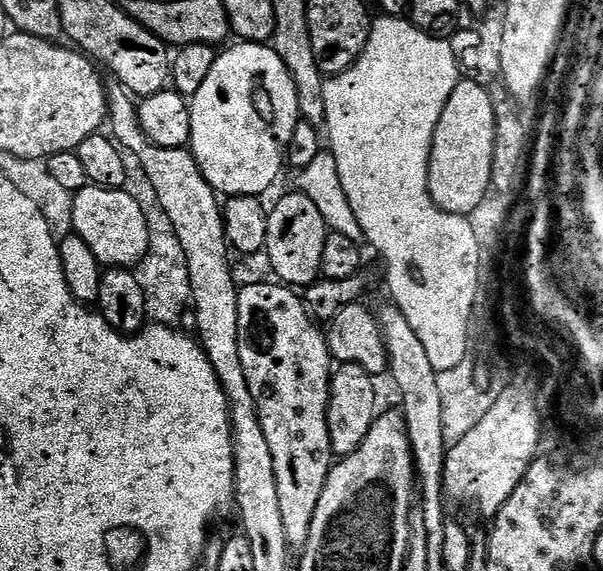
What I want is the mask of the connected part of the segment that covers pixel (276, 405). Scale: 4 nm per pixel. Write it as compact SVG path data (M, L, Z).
M279 282L272 284L248 284L240 288L238 294L238 354L242 354L242 370L246 370L246 386L250 386L250 394L254 394L254 406L258 410L258 418L262 422L262 434L266 434L266 442L270 445L270 454L274 458L274 478L278 478L278 502L282 509L282 523L286 530L286 542L289 549L303 550L306 540L310 538L310 522L314 522L314 510L318 510L318 498L322 498L322 490L328 481L328 473L332 470L334 453L330 442L330 426L328 425L328 395L332 389L334 361L328 348L328 337L325 329L316 322L307 310L303 299L291 287Z

